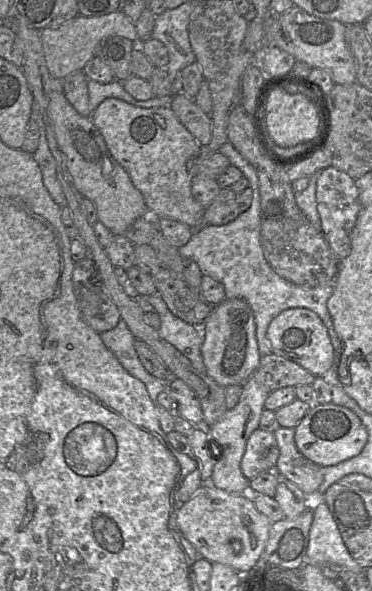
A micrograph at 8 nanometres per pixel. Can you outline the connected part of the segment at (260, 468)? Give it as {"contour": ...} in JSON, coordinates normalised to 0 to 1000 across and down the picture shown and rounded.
{"contour":[[[688,726],[664,745],[645,792],[653,804],[675,812],[710,799],[739,797],[747,773],[737,734]]]}

